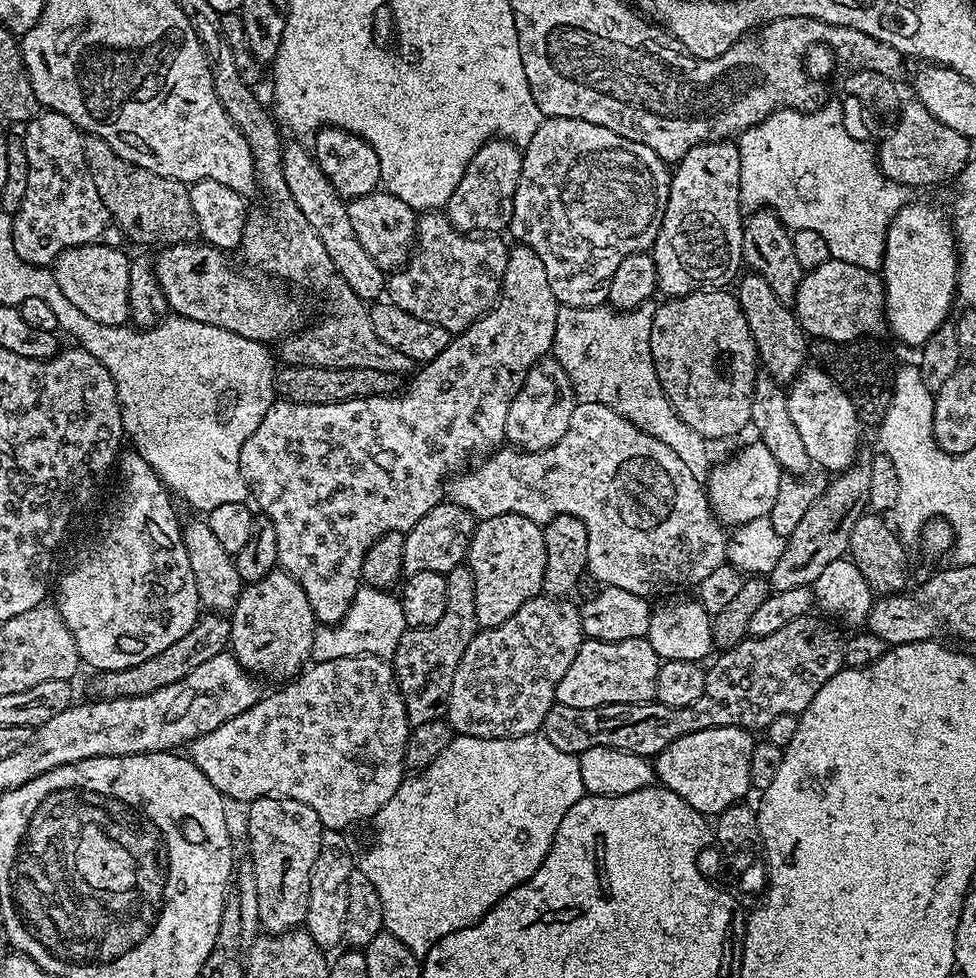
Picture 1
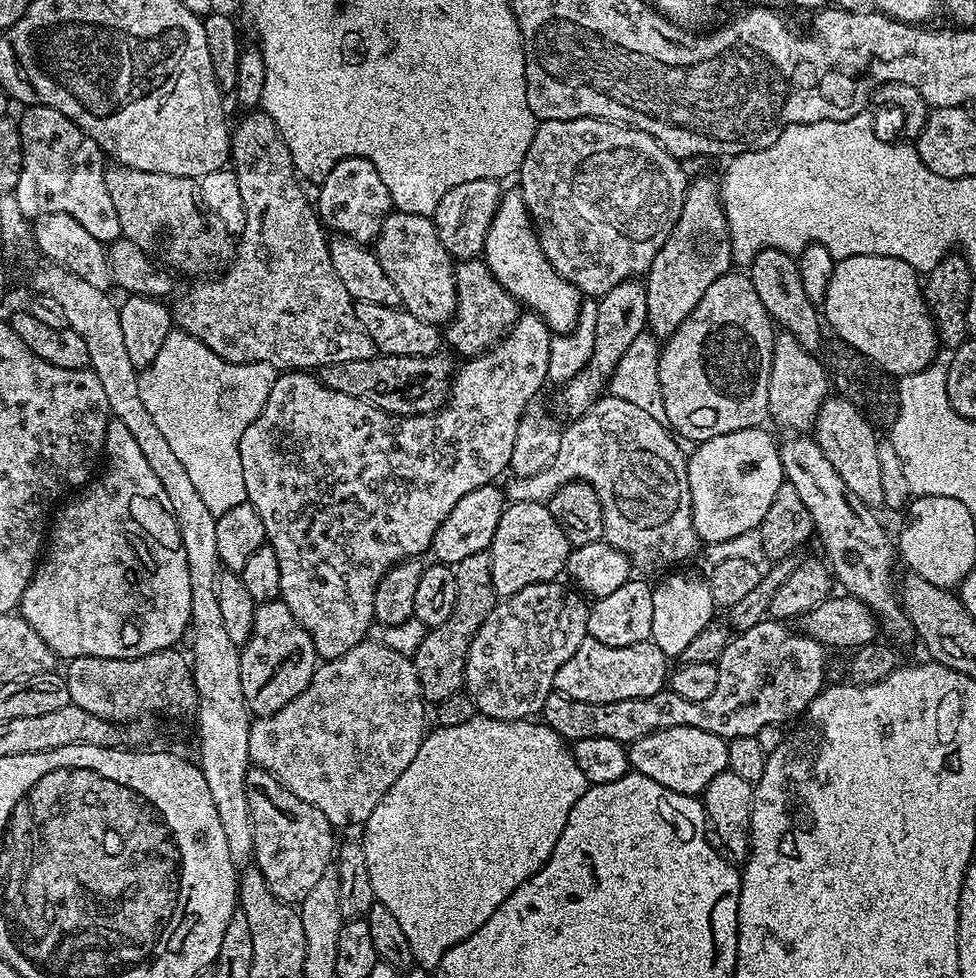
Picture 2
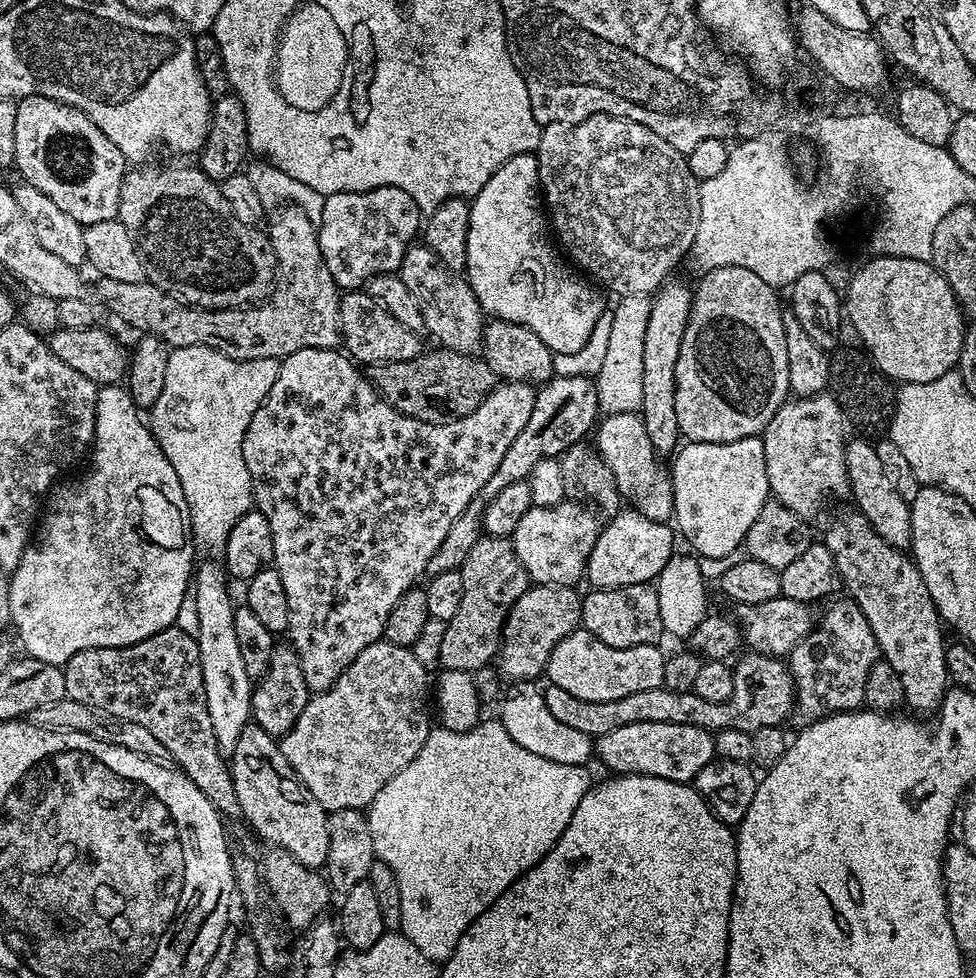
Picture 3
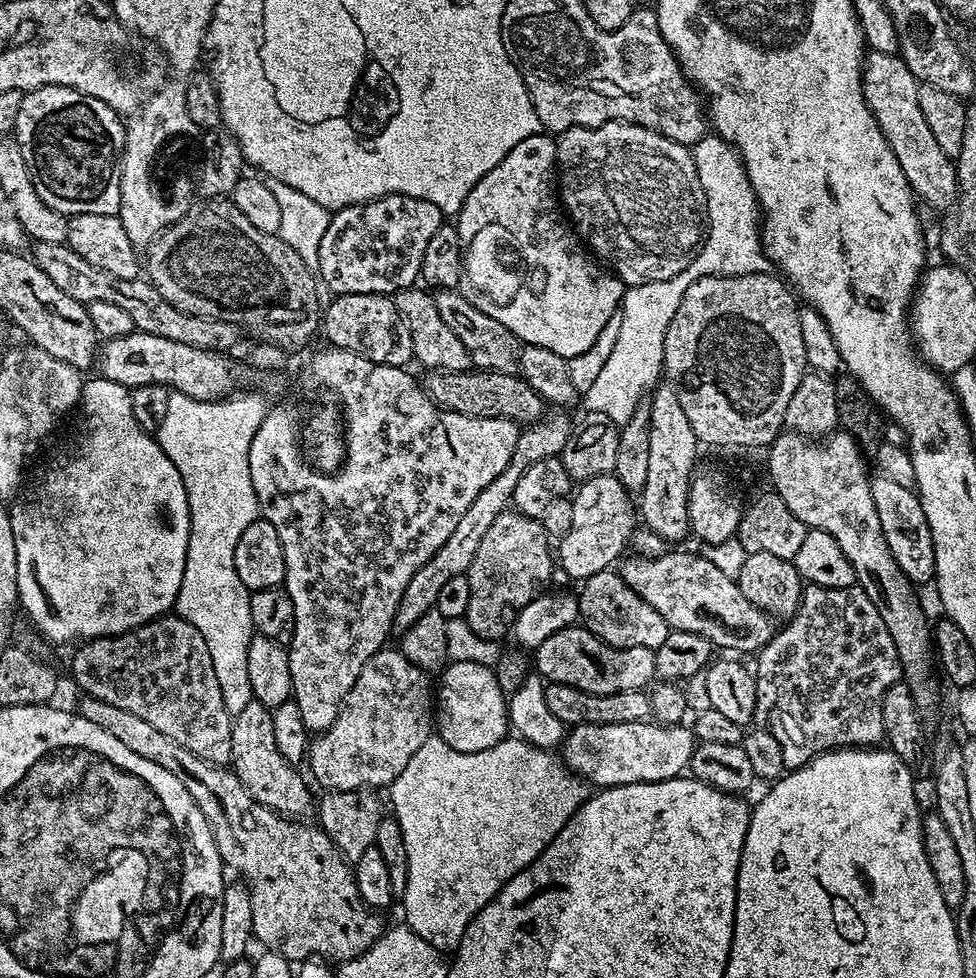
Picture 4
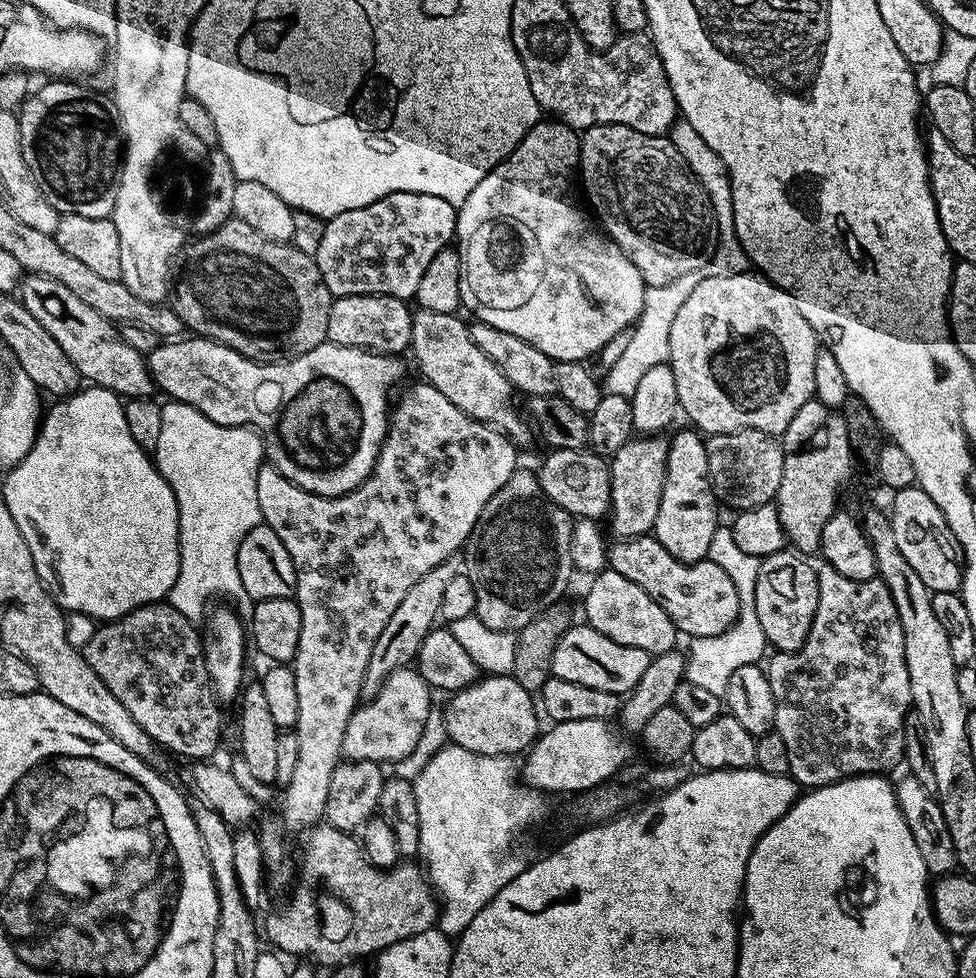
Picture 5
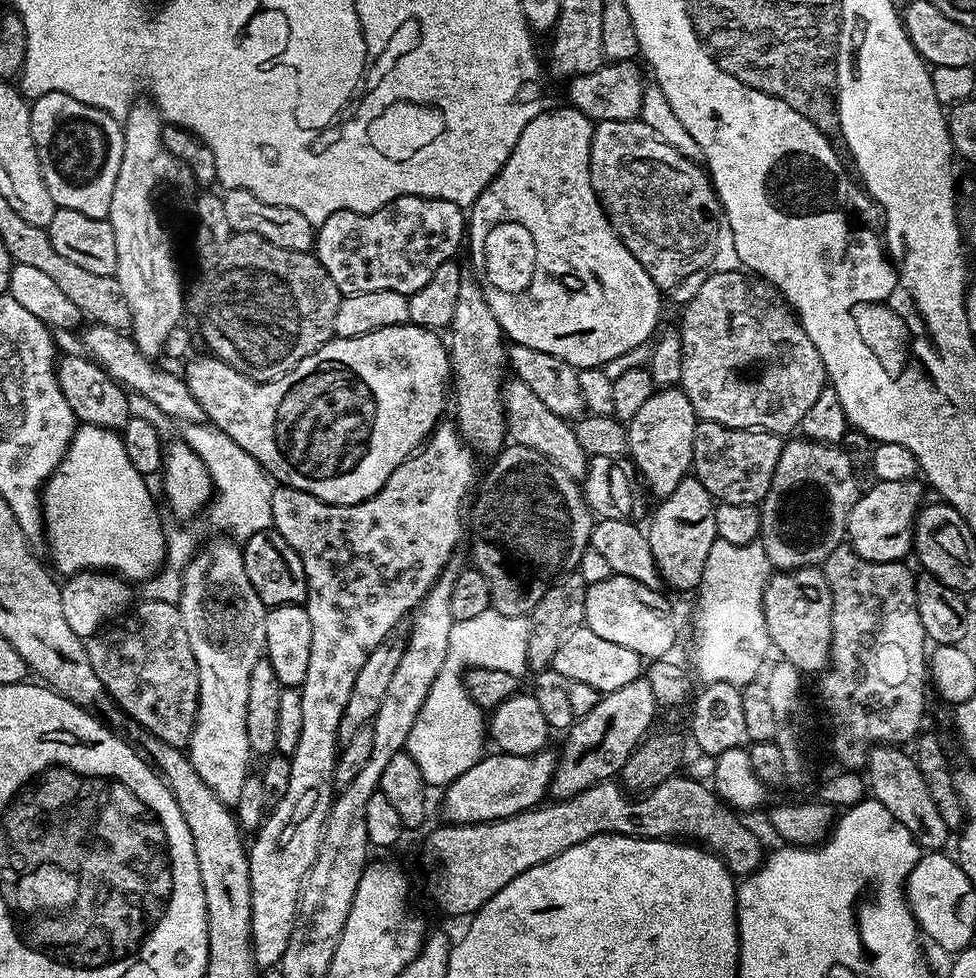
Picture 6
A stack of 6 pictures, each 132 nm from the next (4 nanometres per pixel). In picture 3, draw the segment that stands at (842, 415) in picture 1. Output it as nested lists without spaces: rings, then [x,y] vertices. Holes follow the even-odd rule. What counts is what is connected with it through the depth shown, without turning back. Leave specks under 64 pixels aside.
[[[849,439],[844,446],[846,454],[846,474],[850,496],[856,499],[855,507],[874,526],[874,530],[883,540],[890,542],[890,546],[901,550],[912,547],[912,527],[910,518],[912,510],[909,501],[901,498],[898,490],[894,490],[886,470],[882,470],[882,461],[878,459],[875,447],[867,439]]]

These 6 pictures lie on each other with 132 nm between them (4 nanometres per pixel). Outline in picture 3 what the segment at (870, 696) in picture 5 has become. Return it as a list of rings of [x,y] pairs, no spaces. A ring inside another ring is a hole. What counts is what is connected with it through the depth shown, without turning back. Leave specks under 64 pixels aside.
[[[836,598],[827,605],[824,616],[817,619],[816,627],[786,658],[786,663],[792,669],[792,682],[796,685],[795,715],[801,716],[804,722],[821,720],[823,716],[830,716],[833,712],[855,712],[864,704],[864,687],[866,674],[881,659],[880,647],[874,638],[874,630],[870,630],[870,622],[866,622],[866,614],[850,598]]]

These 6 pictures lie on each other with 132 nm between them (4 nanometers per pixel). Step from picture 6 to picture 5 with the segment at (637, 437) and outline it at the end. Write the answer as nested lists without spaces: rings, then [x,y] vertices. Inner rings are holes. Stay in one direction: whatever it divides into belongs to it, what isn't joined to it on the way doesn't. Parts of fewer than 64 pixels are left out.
[[[660,434],[641,435],[628,440],[610,458],[610,519],[613,537],[646,536],[655,529],[658,506],[662,503],[662,486],[666,482],[667,461],[668,440]]]

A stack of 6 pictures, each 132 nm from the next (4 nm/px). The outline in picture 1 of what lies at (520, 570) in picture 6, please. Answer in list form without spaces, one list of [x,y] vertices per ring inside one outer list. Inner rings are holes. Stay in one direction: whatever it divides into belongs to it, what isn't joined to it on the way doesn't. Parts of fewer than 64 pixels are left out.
[[[460,563],[446,575],[446,611],[433,628],[408,628],[402,634],[397,650],[391,656],[392,673],[400,687],[400,693],[406,706],[409,725],[415,726],[431,720],[441,719],[442,713],[447,709],[450,698],[450,686],[454,686],[454,674],[458,670],[458,662],[462,662],[462,654],[471,640],[476,636],[478,625],[476,611],[474,610],[474,574],[468,569],[467,563]]]

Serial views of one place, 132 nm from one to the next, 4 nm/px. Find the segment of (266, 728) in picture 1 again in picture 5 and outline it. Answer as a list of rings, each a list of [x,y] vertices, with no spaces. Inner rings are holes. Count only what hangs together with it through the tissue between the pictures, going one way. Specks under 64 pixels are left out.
[[[415,667],[394,670],[394,674],[386,678],[380,693],[372,700],[363,701],[350,722],[346,722],[346,734],[342,738],[343,755],[349,760],[369,760],[381,766],[387,765],[387,760],[405,760],[414,746],[418,746],[422,726],[426,726],[428,715],[434,710],[432,696],[433,689]]]

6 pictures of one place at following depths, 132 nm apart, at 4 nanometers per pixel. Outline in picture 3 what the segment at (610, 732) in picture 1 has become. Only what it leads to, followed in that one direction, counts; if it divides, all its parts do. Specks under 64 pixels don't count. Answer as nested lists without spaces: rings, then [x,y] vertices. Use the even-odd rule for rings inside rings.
[[[753,651],[747,655],[741,655],[735,661],[732,668],[733,693],[722,702],[704,701],[693,691],[675,692],[663,686],[654,690],[638,690],[638,694],[626,694],[626,698],[614,698],[610,702],[586,702],[586,698],[574,698],[574,694],[562,690],[562,686],[553,684],[548,684],[543,689],[543,694],[547,709],[558,722],[571,729],[582,730],[593,738],[610,734],[610,730],[619,730],[622,726],[634,726],[634,722],[670,722],[678,726],[698,726],[713,734],[727,728],[753,733],[762,730],[762,726],[781,726],[788,715],[793,715],[796,702],[792,669],[778,656]]]

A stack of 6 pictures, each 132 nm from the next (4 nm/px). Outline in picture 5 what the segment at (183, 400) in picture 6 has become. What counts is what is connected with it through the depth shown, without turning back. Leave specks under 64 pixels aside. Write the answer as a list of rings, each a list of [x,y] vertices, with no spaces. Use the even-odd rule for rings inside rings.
[[[30,274],[21,281],[18,296],[30,314],[37,318],[38,322],[58,343],[58,346],[64,350],[66,356],[70,358],[70,362],[78,370],[81,379],[95,387],[108,389],[123,399],[151,397],[155,393],[156,387],[152,381],[152,375],[149,373],[145,355],[125,342],[123,335],[111,320],[91,309],[82,299],[75,297],[66,286],[54,282],[53,279],[46,279],[45,276]]]

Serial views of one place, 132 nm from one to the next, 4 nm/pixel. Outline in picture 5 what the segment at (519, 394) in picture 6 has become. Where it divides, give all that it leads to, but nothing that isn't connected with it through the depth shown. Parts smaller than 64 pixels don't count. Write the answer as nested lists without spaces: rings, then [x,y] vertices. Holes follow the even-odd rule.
[[[417,307],[412,313],[412,342],[410,356],[416,359],[420,372],[427,383],[439,390],[445,398],[450,398],[458,410],[470,418],[500,429],[513,444],[523,446],[534,440],[534,432],[529,421],[516,409],[512,401],[514,389],[507,378],[498,370],[486,354],[470,338],[470,327],[460,321],[455,312],[438,314],[434,310]]]

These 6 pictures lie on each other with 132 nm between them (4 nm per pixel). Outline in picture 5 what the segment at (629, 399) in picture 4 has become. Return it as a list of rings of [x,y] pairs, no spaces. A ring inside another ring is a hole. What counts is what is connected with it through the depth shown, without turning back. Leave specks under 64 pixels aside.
[[[682,118],[677,119],[676,123],[672,125],[670,139],[674,150],[678,150],[682,162],[686,162],[686,166],[690,169],[692,175],[695,176],[701,188],[704,189],[704,195],[707,196],[716,218],[716,231],[718,233],[716,253],[712,255],[708,265],[703,268],[703,275],[729,276],[730,274],[742,274],[749,271],[749,258],[744,253],[743,246],[738,242],[736,231],[734,230],[732,187],[730,186],[730,178],[722,158],[718,158],[718,154],[714,154],[714,150],[710,150],[710,146],[706,146],[706,142],[702,142],[701,136],[698,135],[698,130],[694,130],[694,126],[690,126],[690,122],[686,122]],[[690,270],[690,274],[682,274],[682,278],[666,286],[645,287],[642,314],[630,329],[630,343],[626,345],[623,354],[618,357],[618,362],[614,362],[614,366],[610,366],[610,370],[603,373],[602,388],[605,393],[631,398],[646,370],[668,363],[670,326],[674,322],[674,314],[678,314],[678,306],[682,306],[682,302],[690,298],[690,290],[698,286],[701,278],[701,270]]]

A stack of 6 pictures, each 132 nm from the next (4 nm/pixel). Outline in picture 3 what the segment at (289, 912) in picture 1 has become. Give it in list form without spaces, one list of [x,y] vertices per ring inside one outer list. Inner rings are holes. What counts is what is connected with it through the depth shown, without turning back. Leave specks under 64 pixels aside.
[[[249,722],[242,730],[242,734],[238,735],[237,745],[234,746],[230,753],[230,767],[232,769],[232,781],[234,782],[234,794],[238,794],[238,806],[240,807],[240,816],[243,819],[248,819],[248,824],[261,836],[264,840],[269,840],[269,845],[275,846],[279,851],[289,852],[294,859],[298,862],[302,862],[302,866],[313,870],[320,870],[324,868],[324,863],[328,857],[328,851],[330,850],[330,830],[328,829],[328,817],[329,813],[325,812],[324,807],[317,802],[316,799],[310,794],[310,790],[305,784],[300,781],[296,776],[296,771],[290,766],[290,762],[286,762],[286,754],[282,754],[277,737],[272,736],[266,730],[262,730],[255,722]]]

